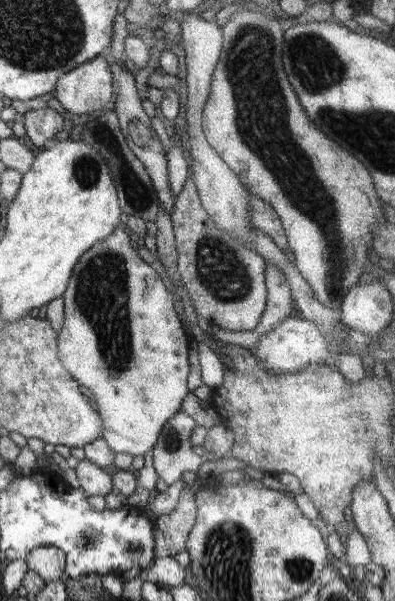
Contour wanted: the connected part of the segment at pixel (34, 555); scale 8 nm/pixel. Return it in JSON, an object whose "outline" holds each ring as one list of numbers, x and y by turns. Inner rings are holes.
{"outline":[[56,547,32,549,24,559,26,567,36,573,44,583,64,576,65,554]]}

